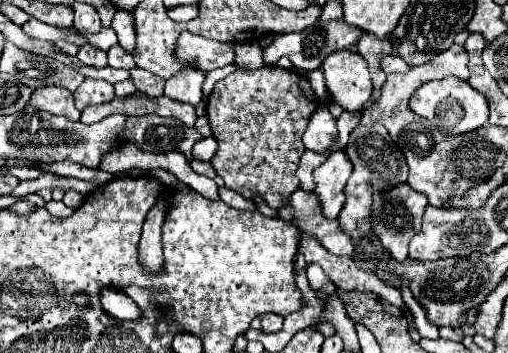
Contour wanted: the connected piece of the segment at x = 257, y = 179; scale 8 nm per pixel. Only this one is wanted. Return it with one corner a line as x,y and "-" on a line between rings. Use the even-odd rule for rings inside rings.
261,66
257,70
237,70
227,78
219,80
207,100
207,118
213,136
219,142
211,164
225,180
225,186
245,198
261,194
273,210
281,208
289,200
289,196
299,188
295,170
299,166
301,154
305,152
301,136
309,124
313,110
317,110
317,98
307,78
299,72
283,70
279,66

